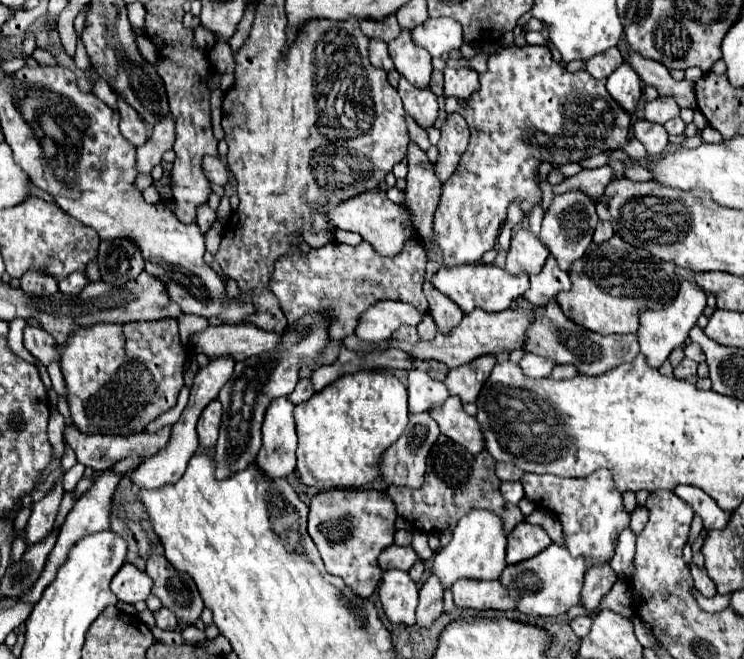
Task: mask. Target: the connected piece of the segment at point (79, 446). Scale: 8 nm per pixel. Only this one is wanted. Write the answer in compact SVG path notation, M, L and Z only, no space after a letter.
M67 425L65 431L63 431L63 441L67 447L71 447L77 455L77 461L83 463L85 467L91 467L93 471L107 471L113 463L125 459L125 457L139 457L141 461L157 455L161 449L167 447L169 443L169 435L171 435L171 425L165 425L161 427L159 431L155 433L147 433L147 431L141 431L141 433L133 433L129 437L115 437L115 435L87 435L87 433L81 433L75 425Z

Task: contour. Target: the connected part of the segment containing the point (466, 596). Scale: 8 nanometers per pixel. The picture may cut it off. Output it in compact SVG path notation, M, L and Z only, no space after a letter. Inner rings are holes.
M459 579L451 587L453 599L457 607L469 609L515 609L517 601L509 595L507 587L499 579L483 581L483 579Z

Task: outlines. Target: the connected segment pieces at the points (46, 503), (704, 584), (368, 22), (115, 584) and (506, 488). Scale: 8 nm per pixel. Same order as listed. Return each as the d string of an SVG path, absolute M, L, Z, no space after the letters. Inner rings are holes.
M61 479L53 485L53 489L33 505L33 513L29 517L29 523L25 527L27 531L27 543L31 541L39 541L39 537L45 537L53 525L55 525L55 517L57 517L57 511L59 511L59 503L63 499L63 483Z
M689 563L689 569L691 569L691 577L695 581L695 589L703 595L703 597L713 597L717 593L717 585L713 583L713 579L707 575L705 569L697 567L695 563Z
M387 15L385 19L363 19L361 21L361 29L363 33L367 33L373 39L381 39L381 41L391 41L401 33L401 27L395 19L395 15Z
M125 563L111 581L111 591L119 597L119 601L131 605L147 601L147 597L151 595L151 587L151 577L145 571L137 569L133 563Z
M519 481L501 483L501 493L503 493L505 501L509 501L509 503L519 503L519 499L523 497L523 485L521 485Z

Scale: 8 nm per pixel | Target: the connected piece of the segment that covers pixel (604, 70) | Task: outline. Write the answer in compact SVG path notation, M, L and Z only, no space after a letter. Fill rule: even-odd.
M615 47L615 49L609 49L607 53L601 53L601 55L597 55L597 57L591 57L591 59L587 61L587 67L585 67L585 69L587 69L595 79L605 79L605 77L609 77L609 75L617 69L619 63L623 63L623 57L621 57L619 49Z

